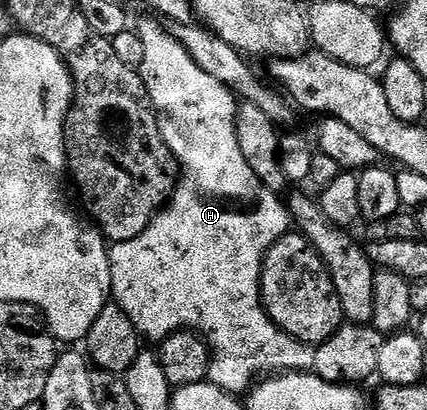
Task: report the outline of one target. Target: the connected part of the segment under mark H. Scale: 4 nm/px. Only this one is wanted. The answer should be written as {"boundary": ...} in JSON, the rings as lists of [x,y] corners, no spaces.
{"boundary":[[[152,19],[141,24],[142,30],[149,33],[141,40],[139,71],[156,111],[163,142],[167,142],[173,157],[181,165],[181,175],[172,200],[158,212],[147,230],[143,230],[139,238],[109,248],[111,300],[120,306],[127,318],[131,318],[131,322],[135,322],[135,330],[146,341],[160,342],[174,332],[196,330],[209,345],[211,353],[208,383],[217,384],[224,392],[245,394],[258,378],[307,372],[315,366],[314,349],[275,326],[261,301],[261,271],[265,268],[266,255],[275,242],[290,231],[291,217],[286,201],[261,185],[239,148],[238,97],[223,86],[223,82],[215,82],[211,74],[199,70],[195,58],[183,50],[173,35],[168,31],[160,32],[162,21]]]}

